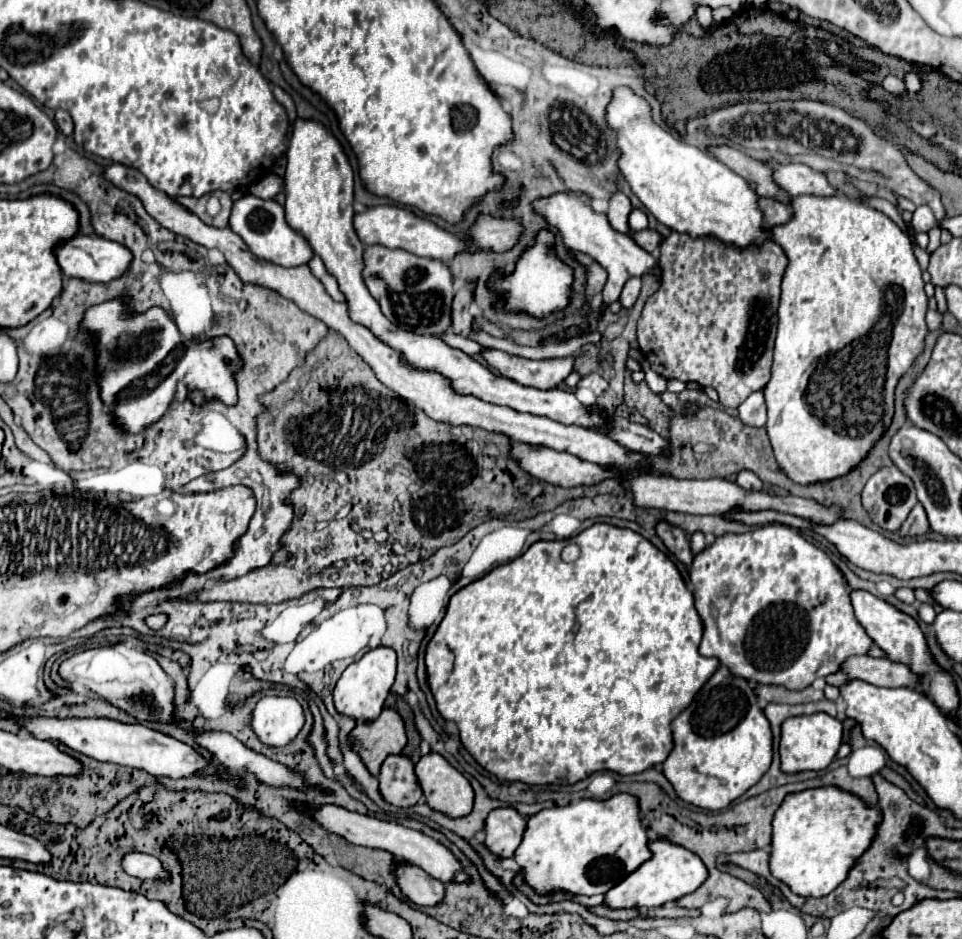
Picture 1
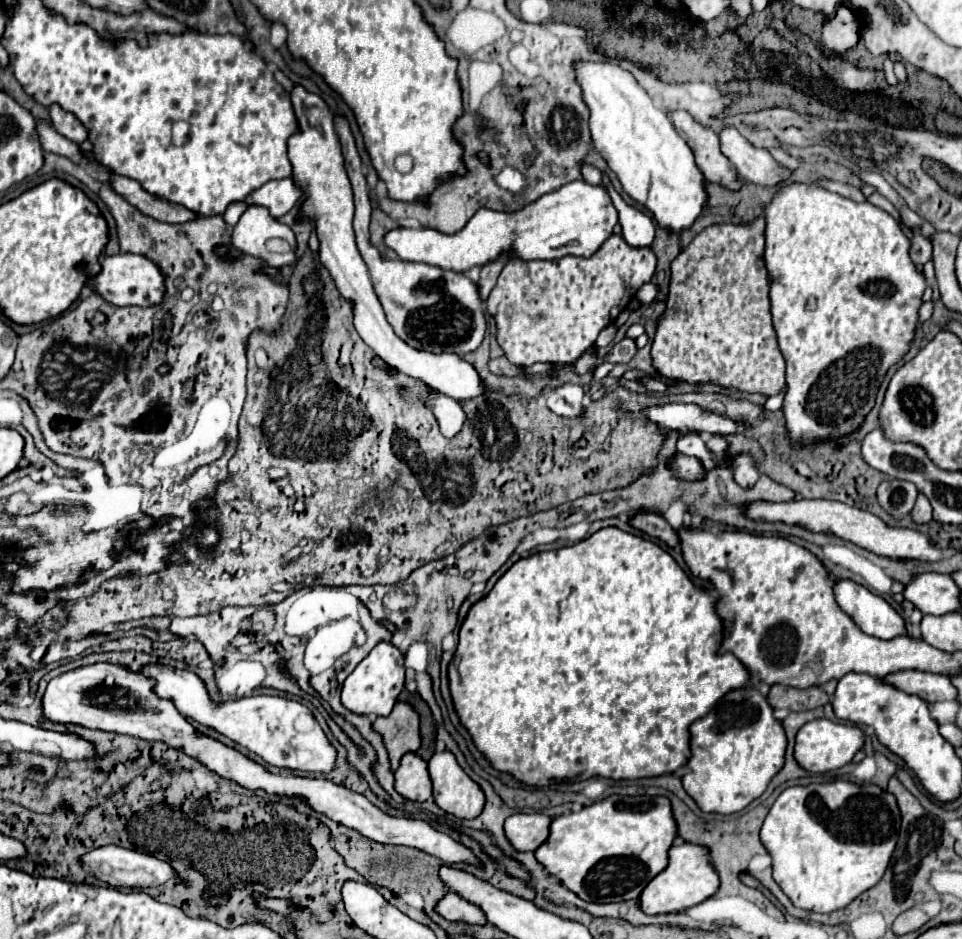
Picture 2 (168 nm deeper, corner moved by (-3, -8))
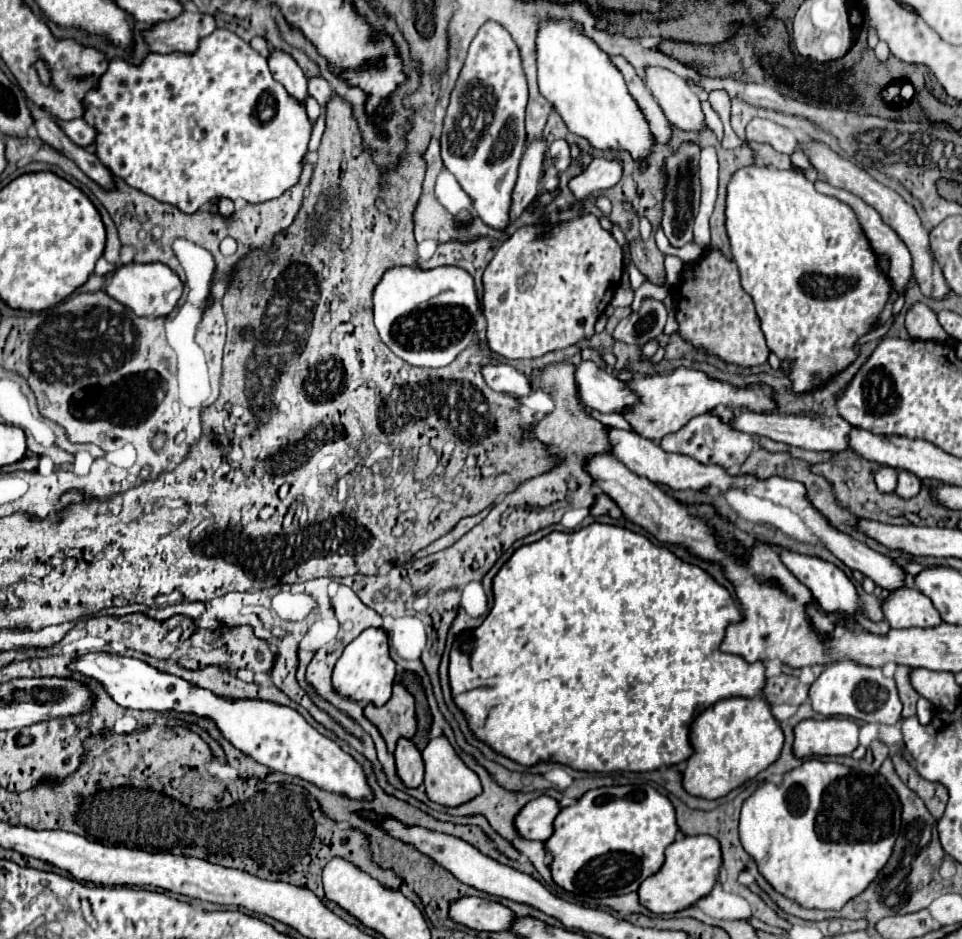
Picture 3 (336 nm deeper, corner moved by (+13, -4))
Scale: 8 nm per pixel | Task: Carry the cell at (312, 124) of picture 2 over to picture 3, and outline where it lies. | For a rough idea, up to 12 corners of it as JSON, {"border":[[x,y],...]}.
{"border":[[272,49],[274,79],[296,101],[308,97],[308,81],[290,55]]}

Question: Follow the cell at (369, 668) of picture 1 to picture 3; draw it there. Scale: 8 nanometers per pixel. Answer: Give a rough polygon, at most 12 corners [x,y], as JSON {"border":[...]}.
{"border":[[384,629],[362,631],[340,655],[340,697],[384,705],[396,663]]}

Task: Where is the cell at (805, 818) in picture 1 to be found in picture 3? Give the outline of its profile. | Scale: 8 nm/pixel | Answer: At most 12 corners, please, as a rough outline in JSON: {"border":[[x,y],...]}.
{"border":[[804,761],[742,805],[760,875],[804,909],[892,853],[886,779]]}

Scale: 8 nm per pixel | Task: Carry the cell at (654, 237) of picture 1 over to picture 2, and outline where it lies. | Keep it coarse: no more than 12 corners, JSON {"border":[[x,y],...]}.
{"border":[[652,249],[514,257],[486,301],[520,367],[574,363],[652,279]]}

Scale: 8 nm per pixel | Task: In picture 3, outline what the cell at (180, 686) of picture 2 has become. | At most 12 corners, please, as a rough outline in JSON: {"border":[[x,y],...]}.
{"border":[[146,661],[70,667],[122,707],[206,717],[272,771],[372,799],[362,767],[292,707],[222,697]]}

